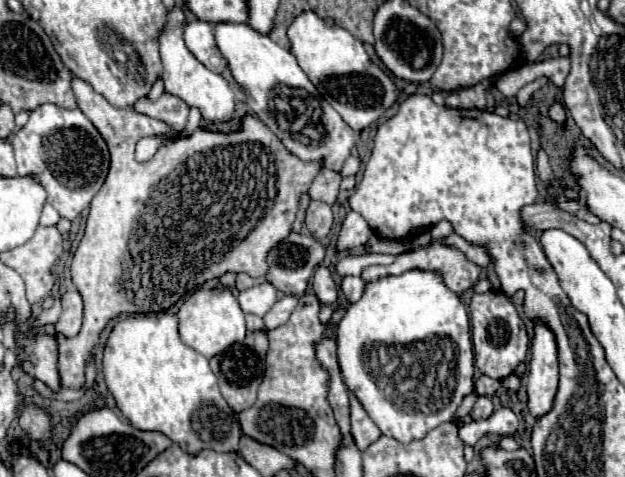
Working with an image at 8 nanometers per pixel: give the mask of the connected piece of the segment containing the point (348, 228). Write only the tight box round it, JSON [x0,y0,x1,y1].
[339,211,373,249]

